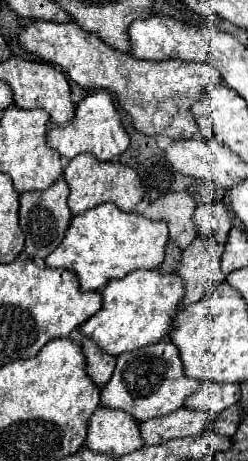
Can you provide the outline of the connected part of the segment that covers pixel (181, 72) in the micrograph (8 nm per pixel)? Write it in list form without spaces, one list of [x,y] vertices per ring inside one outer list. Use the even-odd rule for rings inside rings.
[[[31,21],[21,27],[19,43],[25,51],[37,55],[45,63],[61,67],[63,73],[79,87],[107,89],[109,93],[113,93],[123,111],[131,115],[133,127],[143,135],[165,135],[169,139],[193,137],[197,133],[197,123],[189,113],[191,103],[195,103],[205,91],[221,83],[217,69],[211,69],[205,63],[179,59],[135,59],[129,53],[107,47],[99,37],[83,31],[73,21]]]

